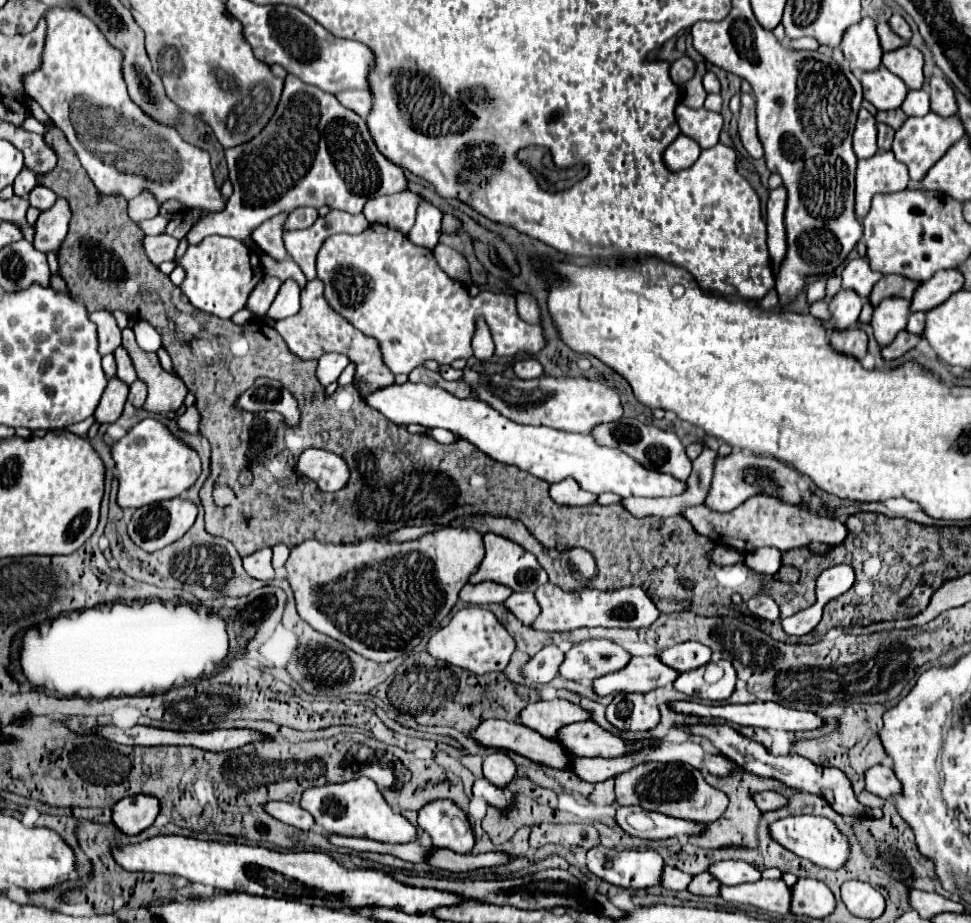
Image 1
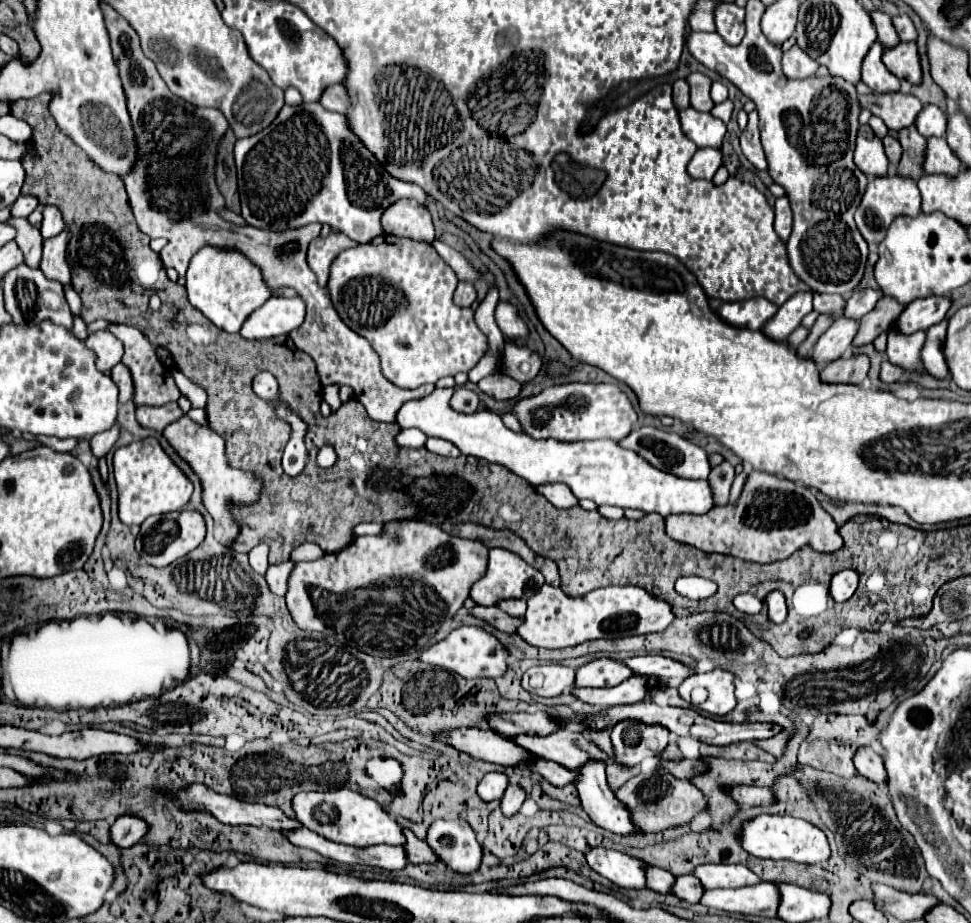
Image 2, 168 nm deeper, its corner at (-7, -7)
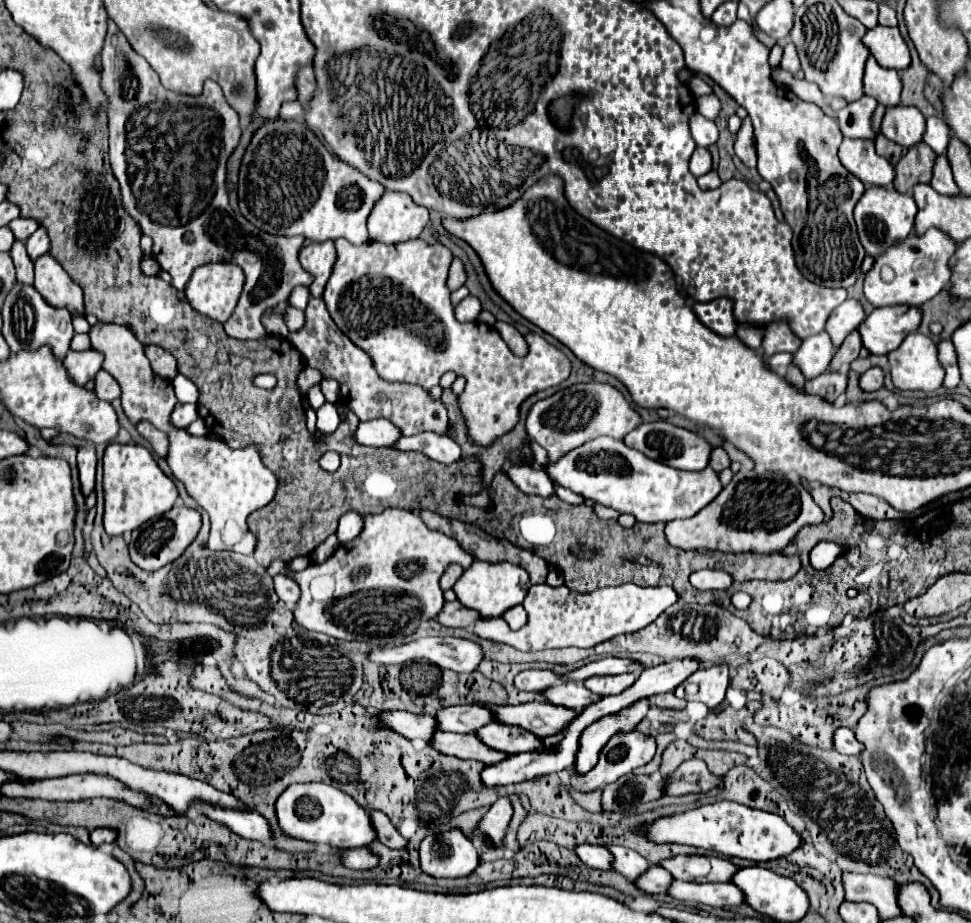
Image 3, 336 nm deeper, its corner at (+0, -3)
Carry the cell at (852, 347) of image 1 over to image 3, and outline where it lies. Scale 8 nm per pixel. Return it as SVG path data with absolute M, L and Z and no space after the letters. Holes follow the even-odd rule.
M824 373L820 377L814 377L812 381L806 381L804 391L808 395L818 395L824 397L828 403L838 403L840 395L844 393L848 383L848 375L846 373Z

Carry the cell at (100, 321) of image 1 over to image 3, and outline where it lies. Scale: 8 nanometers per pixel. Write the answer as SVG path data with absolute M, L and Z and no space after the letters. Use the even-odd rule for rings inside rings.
M94 349L70 351L64 357L64 369L68 371L68 377L76 385L82 385L82 387L88 385L96 377L100 367L102 367L102 357Z

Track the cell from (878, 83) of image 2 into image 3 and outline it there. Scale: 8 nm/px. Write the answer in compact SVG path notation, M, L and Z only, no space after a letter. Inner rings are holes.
M868 57L864 71L864 93L874 97L884 107L896 107L900 103L902 81L894 69L884 69Z

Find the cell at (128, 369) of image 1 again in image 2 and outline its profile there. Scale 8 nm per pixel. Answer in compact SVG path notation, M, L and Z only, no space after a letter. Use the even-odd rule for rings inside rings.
M119 363L111 369L111 379L119 387L119 403L125 403L125 401L133 399L133 393L135 393L133 377L131 377L131 371L123 363Z

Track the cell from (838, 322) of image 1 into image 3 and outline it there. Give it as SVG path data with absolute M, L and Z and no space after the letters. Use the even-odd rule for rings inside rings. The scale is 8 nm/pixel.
M822 331L802 341L800 349L792 355L792 363L802 371L806 379L814 379L828 371L832 357L834 357L832 343L828 341L828 335Z

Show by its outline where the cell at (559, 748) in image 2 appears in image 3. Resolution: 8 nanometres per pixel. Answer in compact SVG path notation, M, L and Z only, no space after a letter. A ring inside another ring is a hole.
M488 723L476 731L476 737L490 749L502 751L502 753L524 753L528 749L540 749L540 739L532 737L526 729L500 725L500 723Z

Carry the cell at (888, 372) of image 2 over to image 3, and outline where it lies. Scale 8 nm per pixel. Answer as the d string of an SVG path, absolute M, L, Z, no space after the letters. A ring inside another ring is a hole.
M872 367L860 375L860 389L862 391L876 391L884 385L884 373L880 367Z

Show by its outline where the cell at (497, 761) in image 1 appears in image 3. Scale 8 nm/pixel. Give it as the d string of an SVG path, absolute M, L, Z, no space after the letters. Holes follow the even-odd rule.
M502 797L478 821L478 827L476 827L474 835L482 835L490 845L498 847L504 841L504 835L506 835L510 819L512 819L512 805L510 805L508 797Z

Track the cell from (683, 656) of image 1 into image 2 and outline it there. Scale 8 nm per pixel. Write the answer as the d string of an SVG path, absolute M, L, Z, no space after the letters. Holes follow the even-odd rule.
M663 655L629 657L629 659L625 659L625 665L631 667L633 673L669 681L669 685L673 685L673 687L677 687L685 677L689 677L693 673L691 665L675 661L671 657L663 657Z

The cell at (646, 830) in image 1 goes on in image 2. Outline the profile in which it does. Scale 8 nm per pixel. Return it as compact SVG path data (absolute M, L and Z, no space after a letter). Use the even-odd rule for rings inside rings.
M589 761L579 769L579 781L575 787L581 797L581 805L595 825L617 833L617 835L637 835L641 829L633 823L629 809L615 797L605 779L605 763Z

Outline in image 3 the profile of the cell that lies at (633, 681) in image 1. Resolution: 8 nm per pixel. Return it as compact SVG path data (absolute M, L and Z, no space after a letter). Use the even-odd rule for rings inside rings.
M556 683L550 689L544 689L540 693L548 703L552 705L562 705L566 709L584 709L584 705L592 705L592 701L598 701L596 693L590 693L584 685L580 683Z

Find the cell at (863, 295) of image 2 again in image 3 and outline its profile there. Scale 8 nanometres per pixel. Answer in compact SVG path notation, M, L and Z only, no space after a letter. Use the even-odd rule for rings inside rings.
M846 299L830 313L824 329L830 335L834 349L840 349L842 341L864 321L864 317L864 309L856 299Z

